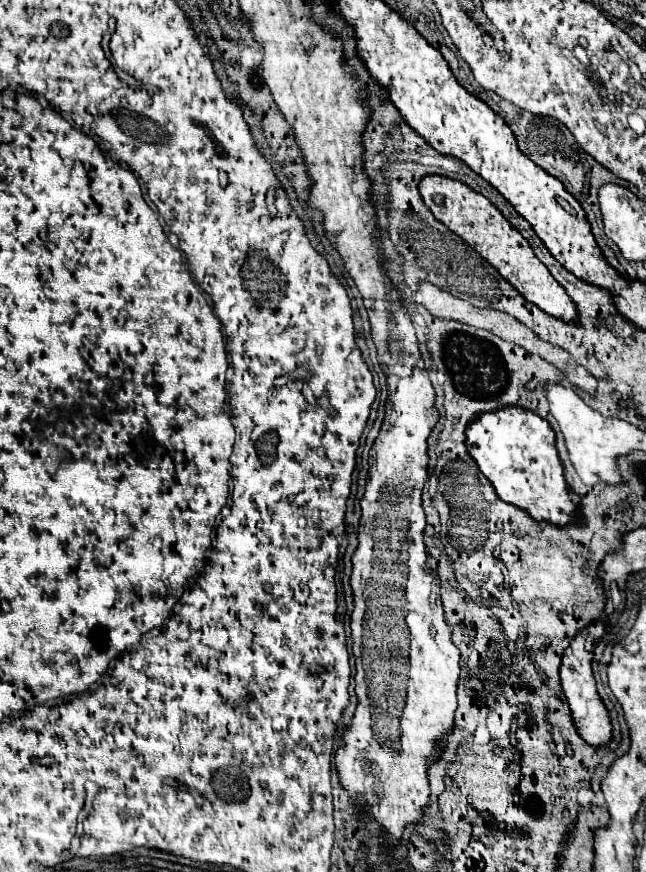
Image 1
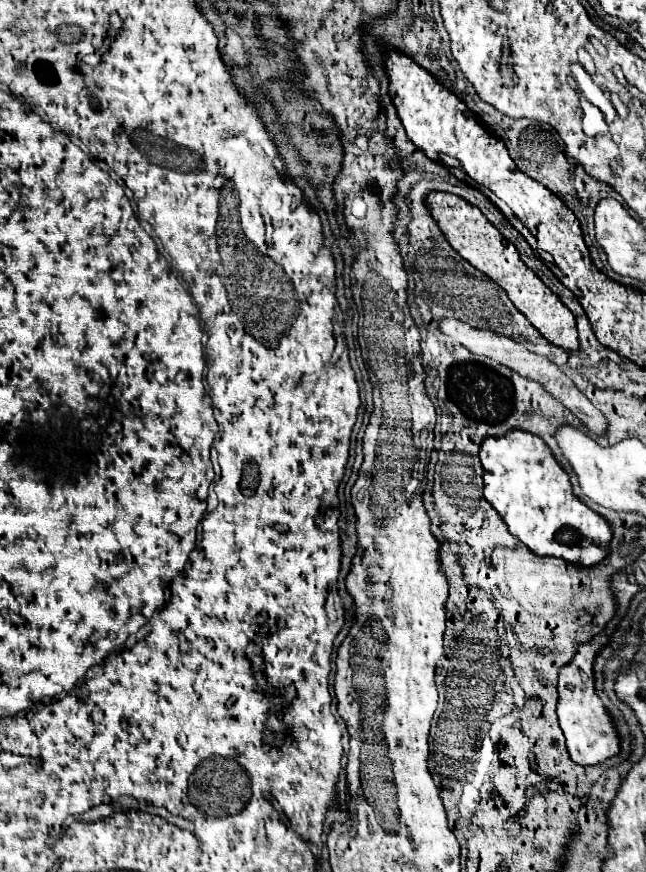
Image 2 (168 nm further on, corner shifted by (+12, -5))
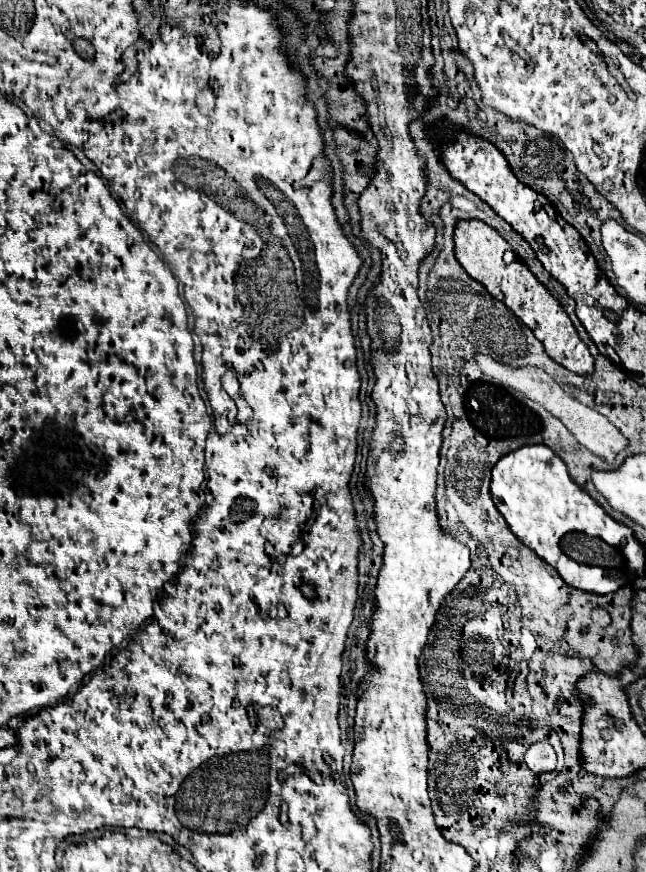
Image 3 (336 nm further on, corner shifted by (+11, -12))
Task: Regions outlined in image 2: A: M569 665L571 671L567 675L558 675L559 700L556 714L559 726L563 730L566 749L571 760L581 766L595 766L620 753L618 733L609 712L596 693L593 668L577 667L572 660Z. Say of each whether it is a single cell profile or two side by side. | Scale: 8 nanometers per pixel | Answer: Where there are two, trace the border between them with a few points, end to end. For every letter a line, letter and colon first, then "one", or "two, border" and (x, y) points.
A: one

